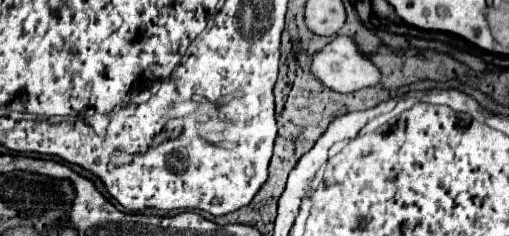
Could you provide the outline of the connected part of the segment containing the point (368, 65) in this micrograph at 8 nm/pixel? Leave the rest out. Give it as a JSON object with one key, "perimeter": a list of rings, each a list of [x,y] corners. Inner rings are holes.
{"perimeter":[[[333,37],[331,43],[327,43],[321,51],[317,51],[317,55],[313,55],[309,71],[323,87],[329,87],[337,93],[353,93],[363,87],[375,87],[375,85],[379,85],[379,79],[381,79],[379,69],[373,67],[369,57],[365,57],[357,49],[357,45],[353,43],[351,37]]]}

